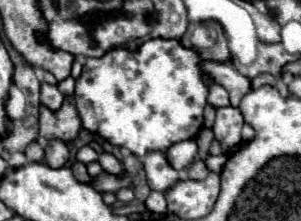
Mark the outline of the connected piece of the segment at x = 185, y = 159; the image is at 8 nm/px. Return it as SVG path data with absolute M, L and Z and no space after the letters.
M182 140L182 142L176 142L172 144L168 150L166 150L166 158L168 158L168 164L174 168L174 170L184 170L188 168L194 158L196 158L196 142L194 140Z

